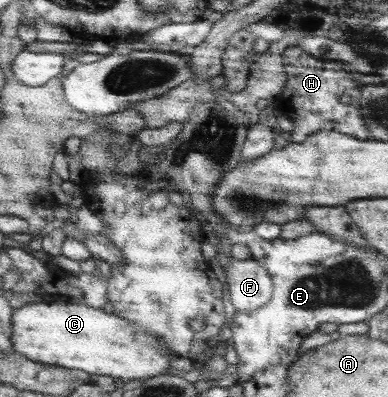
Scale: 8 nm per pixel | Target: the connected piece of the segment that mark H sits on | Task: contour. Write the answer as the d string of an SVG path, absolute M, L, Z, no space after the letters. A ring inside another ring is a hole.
M293 45L283 52L283 64L287 82L275 98L275 102L281 114L294 126L291 131L293 142L301 144L309 139L311 134L319 131L342 132L354 136L357 140L368 138L365 123L359 113L360 87L355 84L355 72L345 70L345 64L341 61L320 59ZM343 96L350 96L349 104L341 102Z

